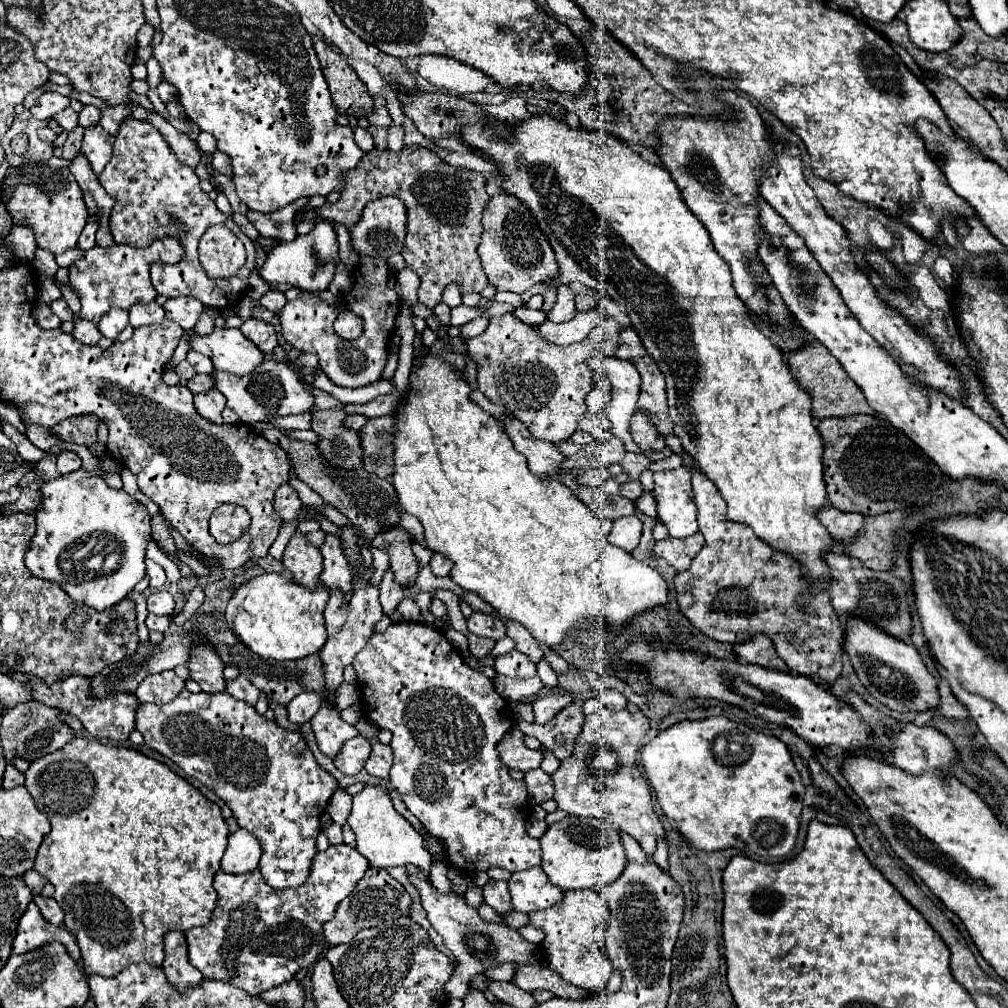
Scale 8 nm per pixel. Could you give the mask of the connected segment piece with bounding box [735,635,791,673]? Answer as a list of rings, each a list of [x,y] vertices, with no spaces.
[[[755,635],[753,639],[745,643],[735,645],[735,653],[741,661],[761,665],[765,669],[777,669],[783,673],[791,673],[789,667],[785,667],[785,661],[779,659],[779,655],[773,651],[773,641],[765,635]]]

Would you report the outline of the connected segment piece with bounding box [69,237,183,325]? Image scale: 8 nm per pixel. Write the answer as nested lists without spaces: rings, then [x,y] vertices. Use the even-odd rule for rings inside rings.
[[[173,237],[155,239],[149,247],[137,249],[129,245],[113,245],[113,247],[93,247],[85,251],[85,255],[69,267],[69,283],[81,297],[81,319],[91,321],[97,325],[101,315],[109,313],[111,309],[129,309],[131,305],[145,305],[157,297],[149,281],[149,267],[153,261],[167,261],[177,263],[183,257],[183,249],[179,241]]]

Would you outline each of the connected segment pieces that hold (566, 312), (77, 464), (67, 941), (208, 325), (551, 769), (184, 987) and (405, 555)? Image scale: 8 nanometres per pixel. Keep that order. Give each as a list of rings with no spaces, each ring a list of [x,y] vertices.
[[[561,283],[557,287],[557,301],[547,313],[547,319],[553,323],[563,323],[569,321],[573,315],[575,315],[575,295],[567,283]]]
[[[61,451],[59,457],[57,457],[57,469],[59,473],[67,475],[69,471],[75,471],[75,469],[81,469],[81,459],[77,453],[73,451]]]
[[[31,901],[19,921],[17,935],[13,941],[13,955],[35,951],[37,947],[43,947],[53,941],[59,941],[61,945],[65,945],[67,953],[81,965],[81,953],[79,953],[75,937],[65,927],[55,927],[55,925],[47,923],[43,919],[39,907]]]
[[[207,307],[207,309],[205,309],[205,313],[201,315],[201,319],[197,321],[197,325],[195,325],[195,331],[197,331],[199,335],[209,335],[209,333],[215,329],[213,321],[215,321],[217,313],[219,313],[219,311],[215,311],[215,309]]]
[[[543,749],[543,761],[541,761],[541,769],[545,771],[545,773],[549,773],[549,775],[553,775],[555,771],[557,771],[557,767],[559,767],[559,759],[553,755],[553,753],[549,753],[549,749]]]
[[[169,931],[165,935],[163,971],[175,991],[189,991],[189,987],[195,987],[195,983],[203,981],[199,969],[189,963],[187,941],[181,931]]]
[[[391,529],[387,533],[379,533],[373,539],[373,547],[387,549],[391,571],[403,589],[409,589],[415,585],[417,559],[411,551],[411,535],[405,529]]]

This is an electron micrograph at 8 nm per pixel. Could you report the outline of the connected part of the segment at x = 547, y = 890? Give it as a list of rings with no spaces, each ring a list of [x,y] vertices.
[[[541,867],[513,873],[509,879],[509,893],[513,909],[521,913],[547,909],[563,899],[563,891],[549,883]]]

